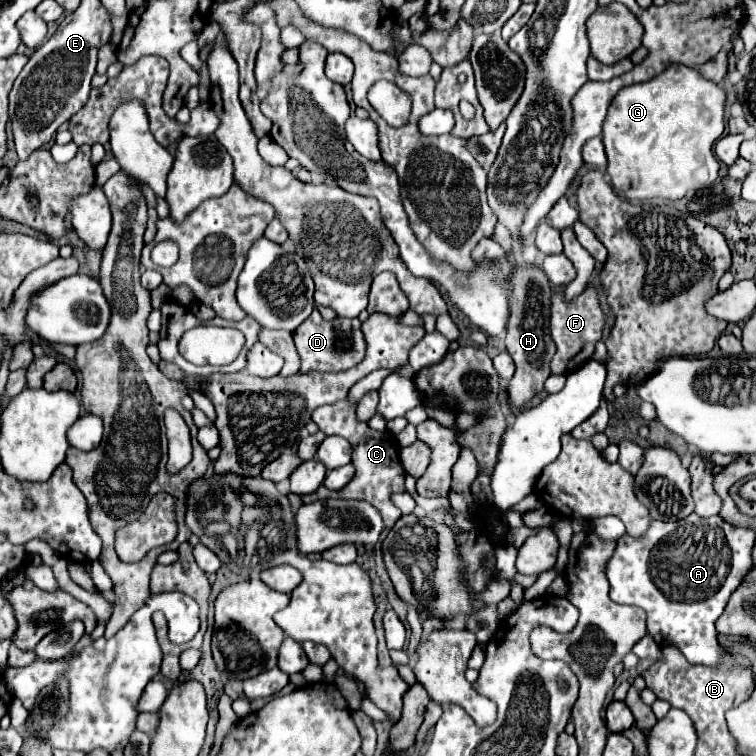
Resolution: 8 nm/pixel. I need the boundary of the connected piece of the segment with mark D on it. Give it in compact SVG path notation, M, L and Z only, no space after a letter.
M319 310L315 312L293 332L295 348L301 358L301 374L307 372L343 372L357 366L365 358L365 338L361 332L359 318L321 318Z

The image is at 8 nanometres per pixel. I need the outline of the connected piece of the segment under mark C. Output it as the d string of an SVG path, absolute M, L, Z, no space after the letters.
M341 400L339 404L329 404L329 406L319 406L315 412L313 412L313 422L319 426L319 430L323 434L337 434L337 436L343 436L347 438L351 444L353 444L353 464L355 464L355 478L341 490L333 492L333 490L327 490L324 485L321 485L318 490L312 494L301 496L303 502L313 502L313 500L327 500L330 498L353 498L353 500L367 500L369 504L373 504L383 520L385 520L385 526L391 528L399 518L401 518L401 512L399 508L391 502L391 494L393 492L403 492L405 490L405 472L401 468L401 462L399 462L399 446L395 442L395 438L389 434L389 432L375 432L371 430L365 422L359 422L355 418L355 406L349 404L349 400Z

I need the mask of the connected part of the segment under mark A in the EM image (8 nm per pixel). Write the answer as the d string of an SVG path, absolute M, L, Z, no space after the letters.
M697 514L679 522L651 522L643 538L623 536L607 562L611 600L639 606L647 612L647 632L665 648L675 646L689 664L717 666L723 658L715 622L731 592L753 568L751 552L755 532L735 528L721 516L701 518Z

